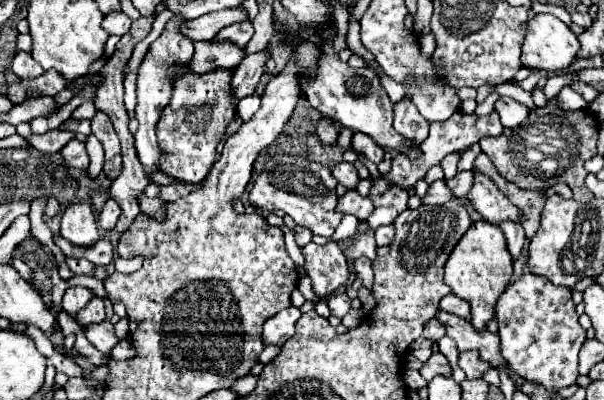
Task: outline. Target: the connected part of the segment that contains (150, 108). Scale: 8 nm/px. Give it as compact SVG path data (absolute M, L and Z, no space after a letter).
M172 18L162 36L158 40L152 42L148 54L144 56L144 62L140 64L140 70L138 70L138 80L136 80L136 96L138 96L138 104L136 104L136 118L140 122L140 128L138 132L134 134L136 138L136 150L138 150L138 158L144 166L144 172L146 174L152 174L158 170L158 160L162 158L162 152L158 148L158 142L156 142L156 124L158 124L158 118L160 118L160 112L164 110L164 106L170 102L170 96L172 96L172 82L174 82L174 76L178 72L182 72L180 68L184 68L192 54L194 54L194 44L184 38L180 34L180 24L184 24L182 18Z

